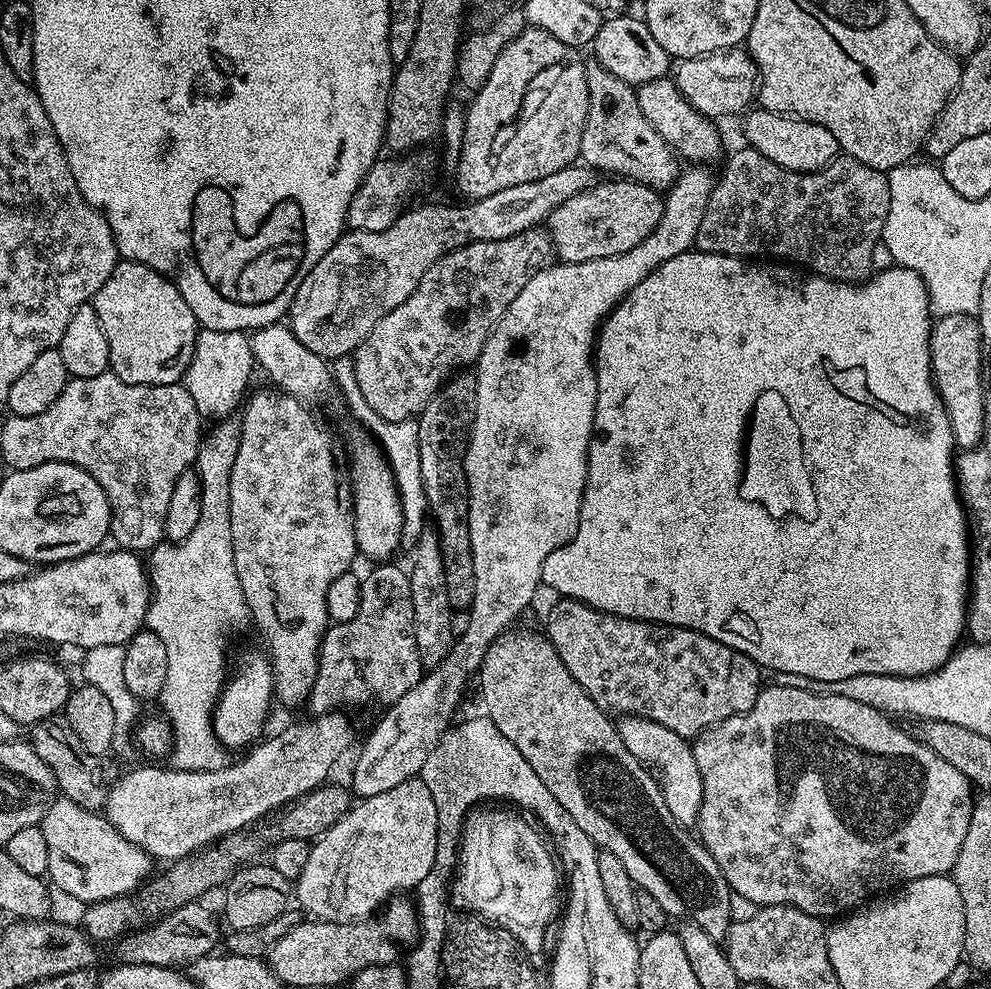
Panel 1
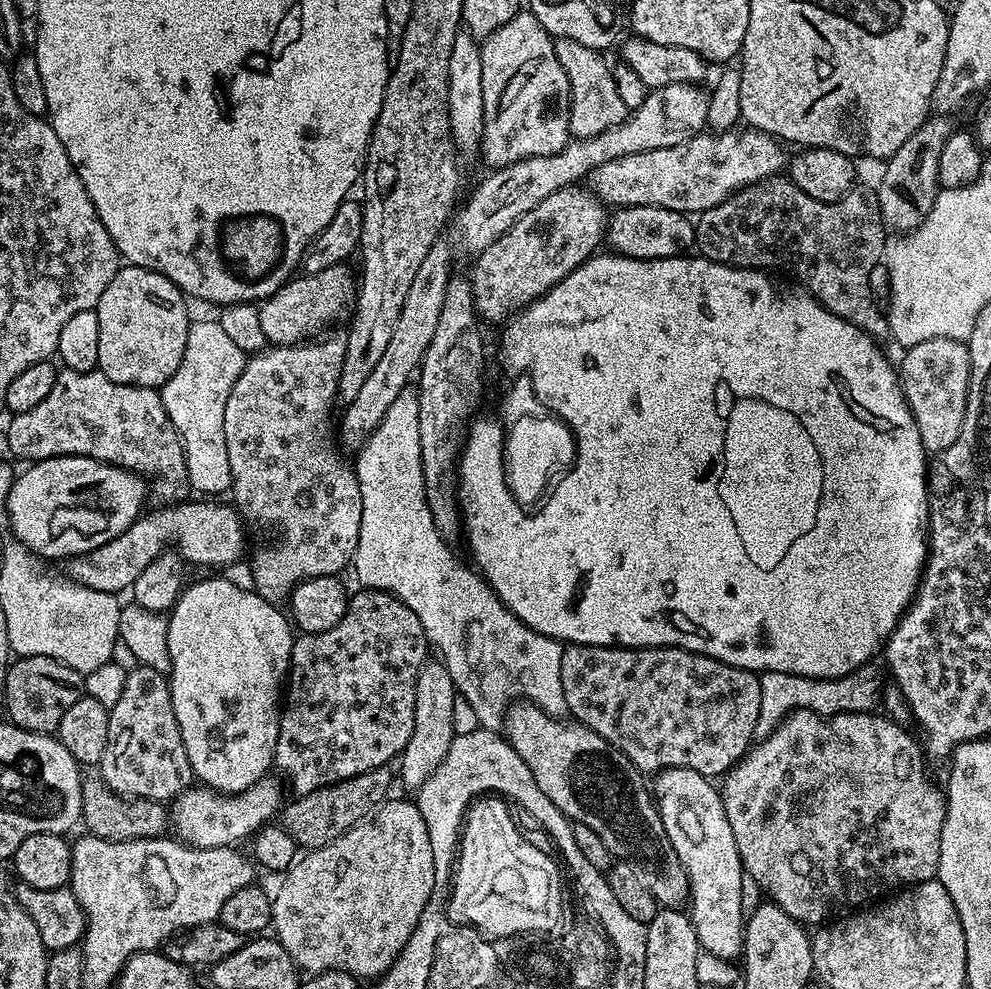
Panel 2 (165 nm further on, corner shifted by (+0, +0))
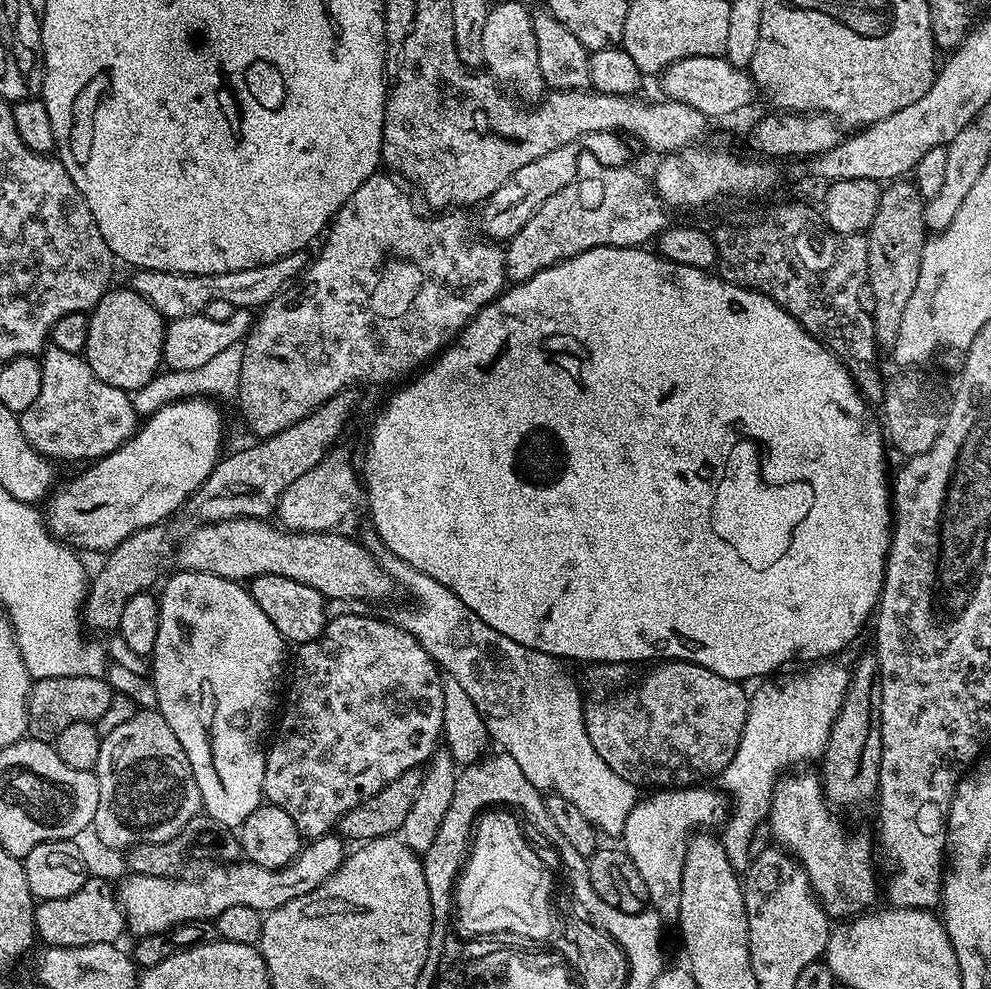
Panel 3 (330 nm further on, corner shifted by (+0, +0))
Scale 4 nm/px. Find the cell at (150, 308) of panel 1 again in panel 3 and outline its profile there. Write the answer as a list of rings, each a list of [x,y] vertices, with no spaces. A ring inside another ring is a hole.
[[[129,286],[115,288],[105,292],[88,316],[88,337],[82,355],[102,382],[131,394],[149,384],[161,371],[166,319]]]

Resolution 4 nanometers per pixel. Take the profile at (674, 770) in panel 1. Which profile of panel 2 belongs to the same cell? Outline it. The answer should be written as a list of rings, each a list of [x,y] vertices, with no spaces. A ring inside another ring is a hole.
[[[664,768],[661,772],[655,773],[654,780],[656,780],[654,803],[660,810],[662,826],[670,838],[670,846],[674,846],[678,862],[686,870],[688,900],[690,905],[692,904],[690,919],[700,947],[718,958],[735,961],[744,947],[746,877],[738,854],[738,846],[734,842],[734,830],[730,830],[730,818],[726,818],[721,789],[717,785],[715,788],[712,785],[715,783],[709,777],[698,774],[698,770],[689,768]]]

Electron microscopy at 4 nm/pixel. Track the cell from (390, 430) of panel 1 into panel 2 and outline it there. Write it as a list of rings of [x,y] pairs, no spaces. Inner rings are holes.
[[[409,386],[402,390],[402,394],[398,394],[398,398],[394,398],[394,402],[390,405],[390,410],[386,410],[386,414],[382,414],[382,422],[378,422],[378,426],[368,435],[368,440],[355,453],[354,467],[356,477],[358,478],[358,486],[360,487],[360,498],[362,504],[362,514],[360,529],[358,530],[358,546],[354,557],[354,569],[356,568],[356,580],[368,590],[377,592],[391,592],[406,606],[410,606],[410,610],[414,610],[414,614],[418,614],[418,622],[422,622],[422,630],[428,635],[428,643],[434,649],[439,659],[446,666],[446,670],[450,670],[450,678],[454,682],[457,693],[466,698],[466,702],[470,702],[470,706],[474,706],[474,714],[478,714],[478,722],[482,728],[491,728],[500,730],[504,727],[504,717],[508,715],[508,709],[513,704],[520,701],[527,701],[530,704],[536,704],[549,716],[559,717],[561,714],[568,712],[566,706],[566,698],[562,690],[562,654],[565,645],[561,641],[538,634],[534,630],[530,630],[530,626],[526,626],[521,620],[510,611],[508,607],[494,594],[494,590],[486,583],[484,577],[477,574],[467,563],[459,564],[456,556],[451,552],[449,545],[443,536],[436,529],[434,518],[428,509],[428,499],[426,498],[426,490],[424,489],[424,471],[422,470],[422,450],[420,449],[420,439],[418,438],[418,402],[420,401],[419,391],[415,387]]]

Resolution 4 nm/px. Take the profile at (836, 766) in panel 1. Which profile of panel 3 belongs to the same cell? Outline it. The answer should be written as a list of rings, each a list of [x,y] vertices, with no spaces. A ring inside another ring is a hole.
[[[808,772],[792,775],[785,775],[772,792],[772,806],[768,810],[766,824],[767,827],[772,827],[772,836],[776,839],[773,841],[803,866],[812,893],[816,895],[816,899],[824,907],[824,912],[833,921],[844,922],[867,913],[875,905],[872,903],[876,900],[876,872],[872,869],[872,852],[868,849],[867,838],[852,836],[848,840],[839,818],[835,816],[837,813],[830,807],[828,798],[824,794],[824,785],[819,775],[811,776]]]

